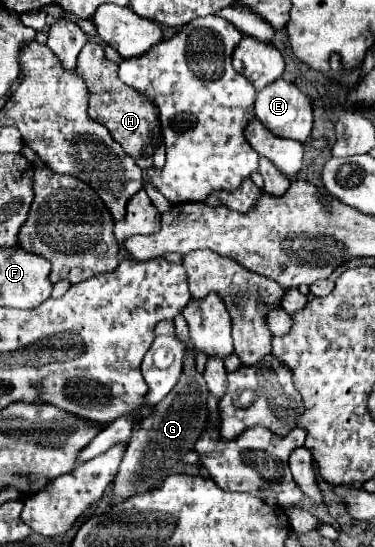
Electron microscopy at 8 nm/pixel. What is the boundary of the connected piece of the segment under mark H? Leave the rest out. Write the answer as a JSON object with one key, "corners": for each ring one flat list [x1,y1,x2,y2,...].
{"corners":[[86,42,84,50,78,54,76,74,84,80,90,92,90,106,88,106,90,118,104,124,110,130,112,138,118,144,122,144,126,154,132,156,142,170,152,168,152,156,164,140,160,128,160,116,154,102,150,102,150,98,146,98,144,94,140,94,138,90,134,90,132,86,124,84,118,78,118,64,106,58,104,46,98,42]]}

